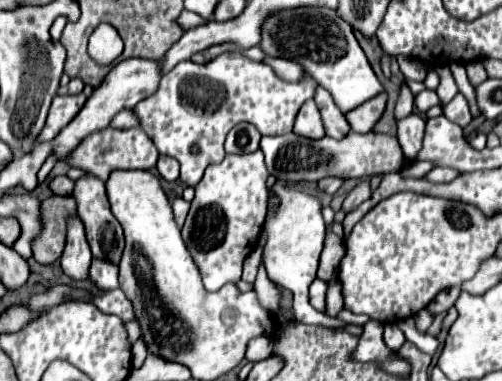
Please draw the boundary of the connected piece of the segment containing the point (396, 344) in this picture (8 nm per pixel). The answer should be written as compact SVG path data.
M387 323L387 325L385 325L383 339L385 339L385 343L389 345L389 349L391 349L391 351L401 349L401 345L405 343L405 335L403 335L403 331L401 331L395 323Z

